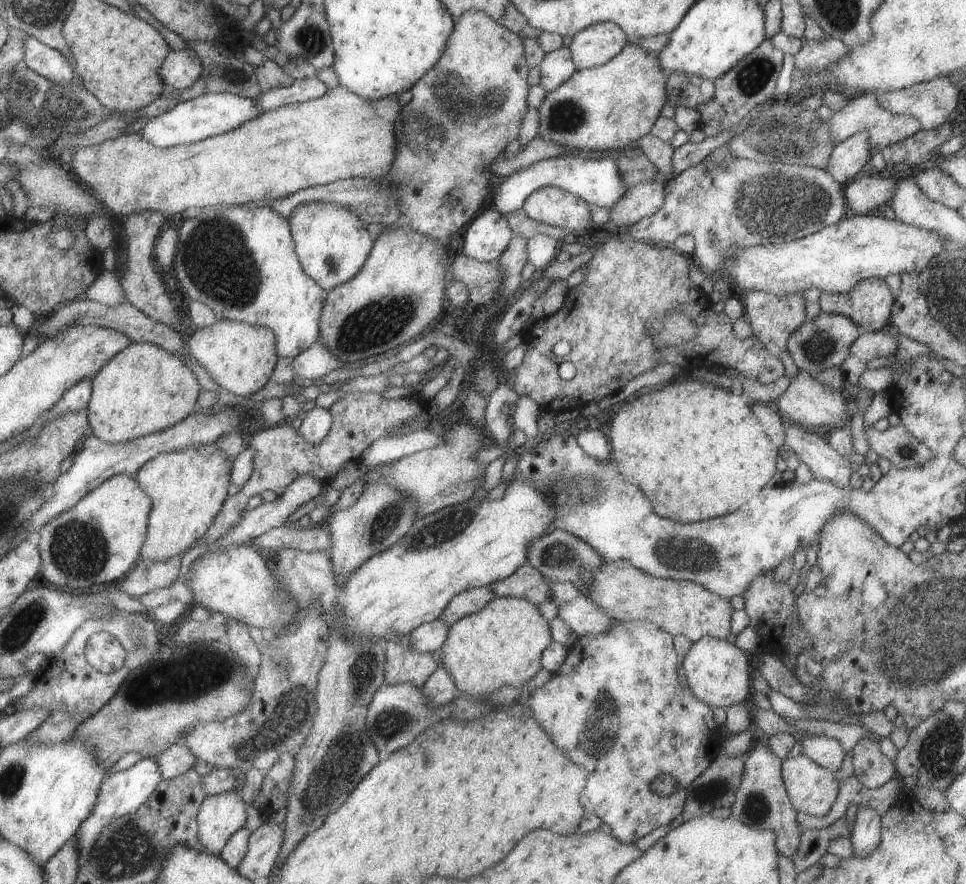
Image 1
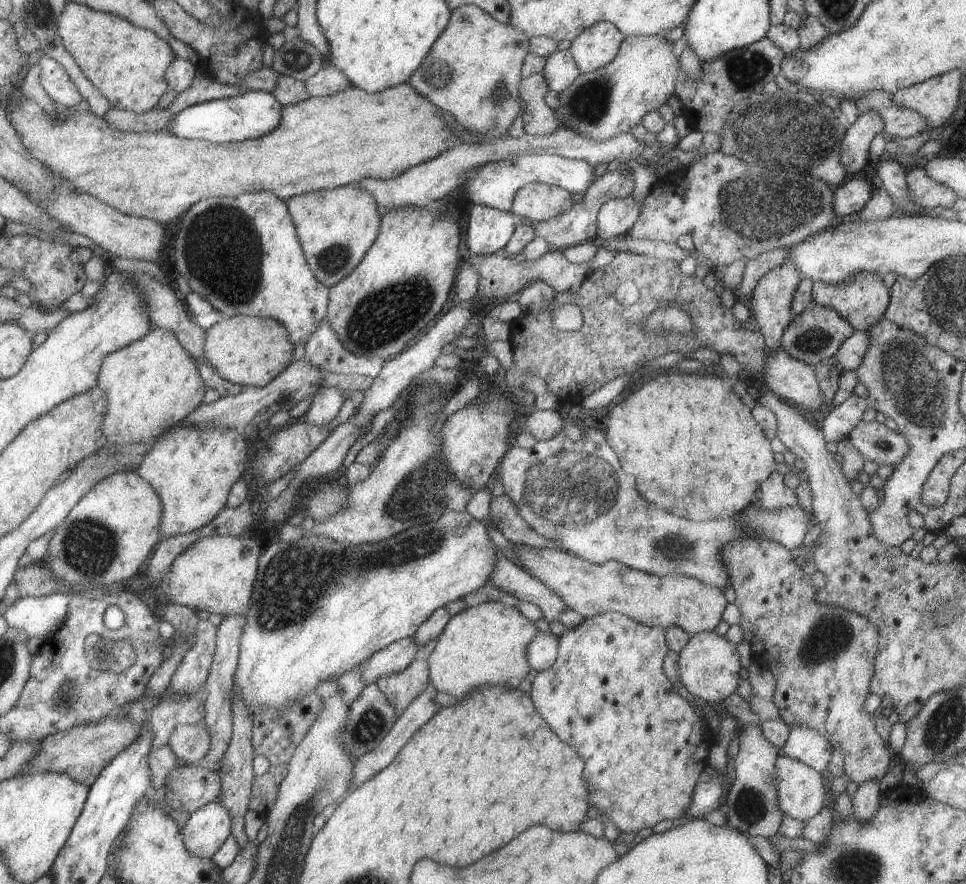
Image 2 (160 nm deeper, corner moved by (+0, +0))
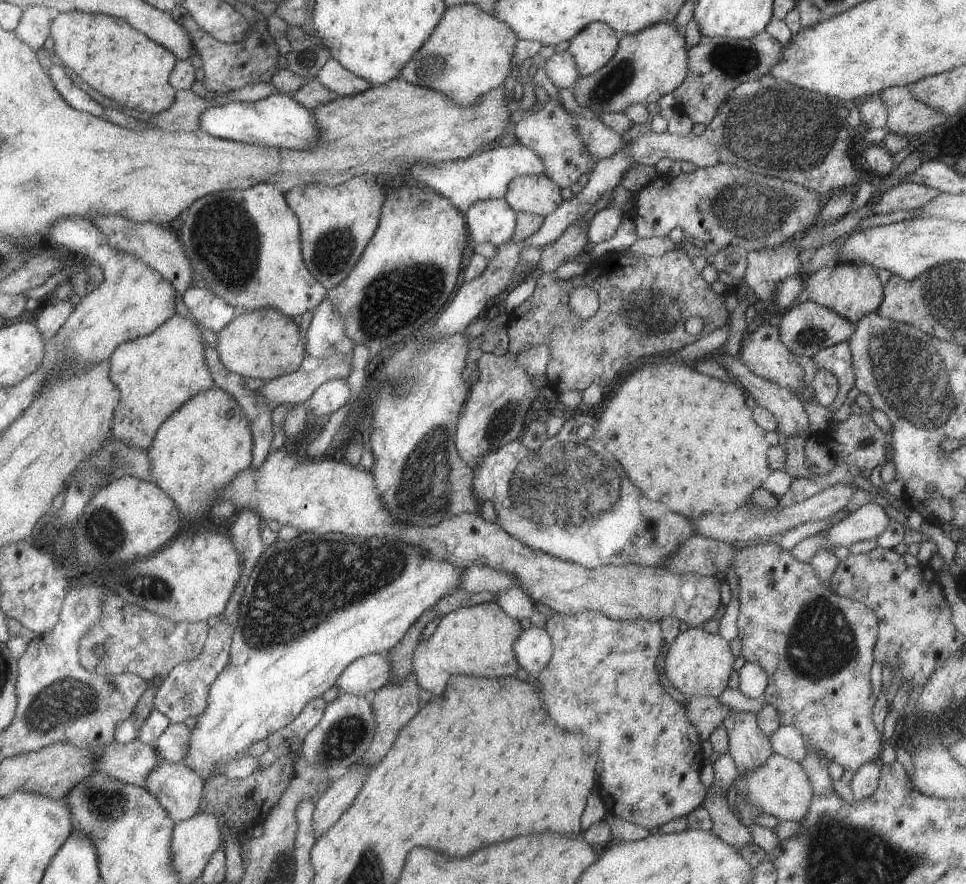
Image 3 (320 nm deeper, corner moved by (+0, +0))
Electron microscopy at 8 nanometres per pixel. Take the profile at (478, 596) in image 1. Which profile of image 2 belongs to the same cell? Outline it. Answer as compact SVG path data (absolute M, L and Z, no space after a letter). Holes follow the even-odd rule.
M460 599L449 602L446 606L437 608L421 626L418 630L415 630L413 634L413 640L415 640L415 646L421 648L424 645L429 644L439 638L439 634L443 631L445 624L460 611L465 609L465 602L461 602Z

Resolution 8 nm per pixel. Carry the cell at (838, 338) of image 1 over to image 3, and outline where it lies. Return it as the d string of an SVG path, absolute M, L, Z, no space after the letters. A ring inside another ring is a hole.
M812 301L795 305L791 310L783 313L780 320L779 341L791 354L814 357L819 350L831 347L839 342L848 340L855 332L855 324L839 317L835 312Z

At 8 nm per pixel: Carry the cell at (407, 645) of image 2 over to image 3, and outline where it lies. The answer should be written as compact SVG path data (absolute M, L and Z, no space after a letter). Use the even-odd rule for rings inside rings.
M369 654L351 662L335 680L334 686L341 693L372 696L382 688L391 676L391 666L385 660L387 654Z

